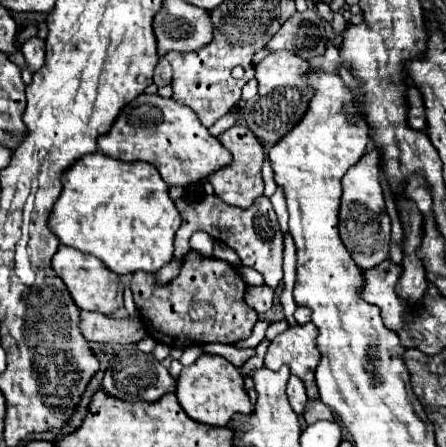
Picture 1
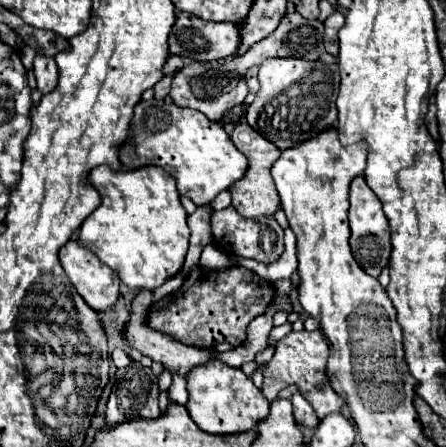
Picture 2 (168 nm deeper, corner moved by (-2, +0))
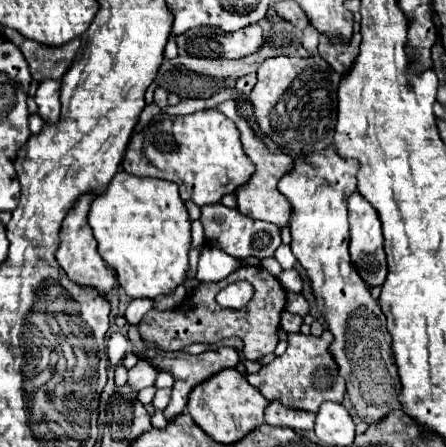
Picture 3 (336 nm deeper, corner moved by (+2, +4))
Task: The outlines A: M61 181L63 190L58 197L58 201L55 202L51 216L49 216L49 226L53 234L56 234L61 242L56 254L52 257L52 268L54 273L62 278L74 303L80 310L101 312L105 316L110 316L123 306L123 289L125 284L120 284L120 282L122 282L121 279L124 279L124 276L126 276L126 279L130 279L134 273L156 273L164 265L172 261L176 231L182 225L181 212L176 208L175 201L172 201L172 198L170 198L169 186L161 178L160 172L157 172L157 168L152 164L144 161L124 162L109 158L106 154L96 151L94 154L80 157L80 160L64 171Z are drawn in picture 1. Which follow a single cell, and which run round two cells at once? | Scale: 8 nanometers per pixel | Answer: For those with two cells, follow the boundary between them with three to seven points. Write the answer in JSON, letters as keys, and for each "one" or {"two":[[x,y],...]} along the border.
{"A":{"two":[[60,243],[97,257],[121,278]]}}

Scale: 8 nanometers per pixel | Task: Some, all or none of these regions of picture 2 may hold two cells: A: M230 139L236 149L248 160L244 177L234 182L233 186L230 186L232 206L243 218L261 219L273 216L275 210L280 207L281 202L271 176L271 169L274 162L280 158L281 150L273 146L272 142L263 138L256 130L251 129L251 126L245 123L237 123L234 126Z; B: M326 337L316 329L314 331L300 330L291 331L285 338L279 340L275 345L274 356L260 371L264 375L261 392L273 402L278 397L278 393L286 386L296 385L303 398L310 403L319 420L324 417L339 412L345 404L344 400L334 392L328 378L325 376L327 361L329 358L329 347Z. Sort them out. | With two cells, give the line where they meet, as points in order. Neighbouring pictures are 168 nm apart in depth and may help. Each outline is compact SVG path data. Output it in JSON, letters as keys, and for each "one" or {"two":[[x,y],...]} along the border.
{"A":"one","B":"one"}

